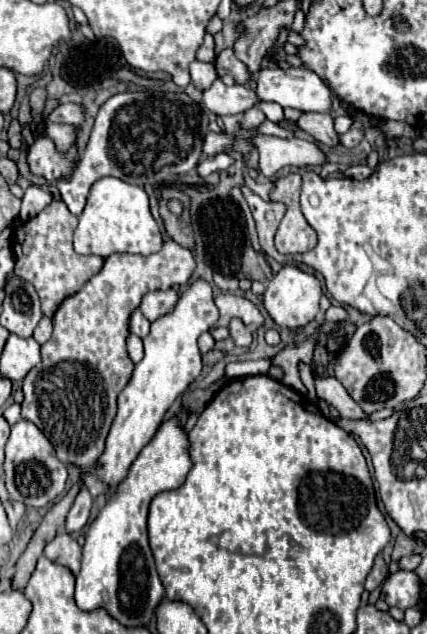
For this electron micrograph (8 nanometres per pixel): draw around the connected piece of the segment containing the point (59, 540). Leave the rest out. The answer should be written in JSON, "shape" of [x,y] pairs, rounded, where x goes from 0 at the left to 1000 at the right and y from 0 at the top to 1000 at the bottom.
{"shape":[[[136,841],[108,863],[103,863],[103,875],[136,888],[159,894],[173,907],[183,907],[187,901],[187,882],[192,882],[192,866],[187,860],[159,844],[159,841]]]}

